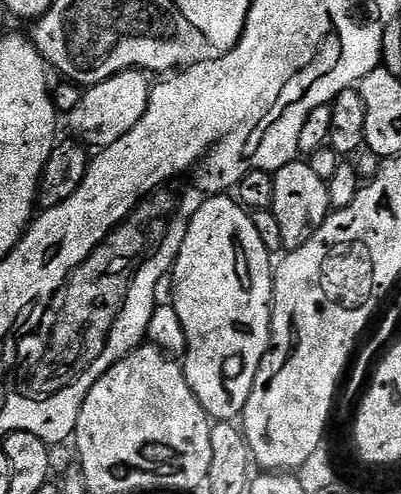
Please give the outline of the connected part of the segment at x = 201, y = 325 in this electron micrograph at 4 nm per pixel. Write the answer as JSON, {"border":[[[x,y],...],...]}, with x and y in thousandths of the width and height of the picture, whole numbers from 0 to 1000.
{"border":[[[571,393],[529,395],[499,415],[499,423],[474,441],[464,455],[464,478],[444,506],[444,520],[429,543],[429,567],[434,565],[434,605],[429,617],[449,642],[449,658],[459,658],[464,676],[464,717],[459,721],[459,749],[471,783],[489,796],[506,828],[526,850],[541,854],[571,854],[596,846],[626,796],[628,771],[638,771],[638,755],[648,747],[648,731],[673,709],[673,632],[683,617],[683,549],[678,532],[673,540],[676,510],[666,508],[658,488],[648,488],[648,472],[638,472],[638,455],[623,445],[626,429],[606,419],[601,409],[574,405]]]}

